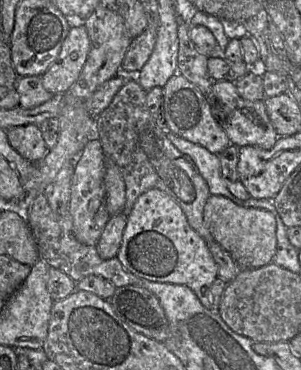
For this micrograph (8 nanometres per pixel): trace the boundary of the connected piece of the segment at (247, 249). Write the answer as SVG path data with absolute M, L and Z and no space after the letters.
M210 195L204 207L203 217L213 239L242 268L259 268L273 262L277 250L277 224L271 212L237 205L222 195Z

